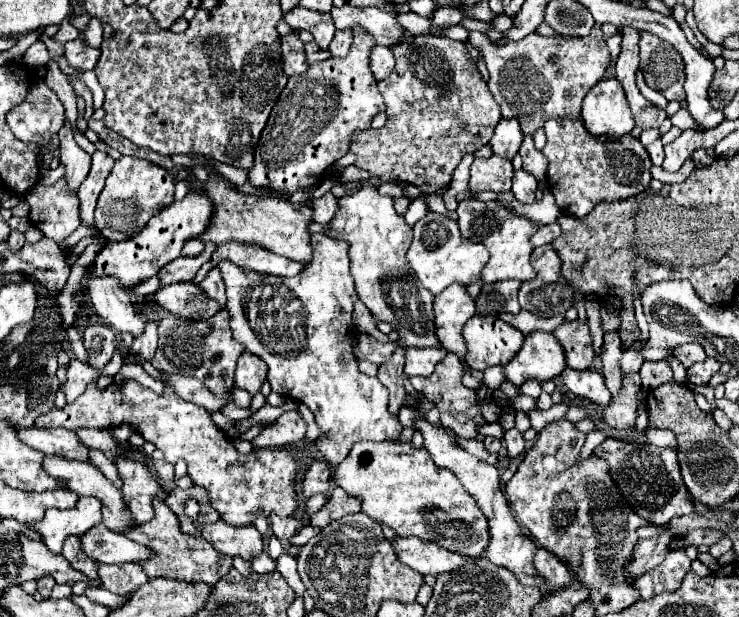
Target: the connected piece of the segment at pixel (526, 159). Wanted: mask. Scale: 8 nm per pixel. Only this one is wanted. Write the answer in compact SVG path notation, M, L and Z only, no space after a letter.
M530 136L524 138L522 148L520 148L520 156L522 156L522 162L524 162L522 168L528 174L532 174L536 180L544 180L546 178L548 160L546 160L546 156L540 150L536 150L536 146L534 146L534 142L532 142Z

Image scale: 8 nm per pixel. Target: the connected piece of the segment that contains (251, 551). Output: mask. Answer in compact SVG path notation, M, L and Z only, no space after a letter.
M218 520L214 524L198 524L196 528L202 532L202 538L208 540L218 552L228 556L242 556L244 560L250 560L254 554L264 552L264 540L260 532L250 526L230 526L224 524L224 520Z

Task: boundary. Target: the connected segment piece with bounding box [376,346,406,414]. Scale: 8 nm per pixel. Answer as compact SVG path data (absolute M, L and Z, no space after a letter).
M396 346L394 354L378 366L378 374L376 378L390 390L390 402L388 402L388 410L392 414L398 414L404 398L406 398L406 392L404 392L404 348L402 346Z

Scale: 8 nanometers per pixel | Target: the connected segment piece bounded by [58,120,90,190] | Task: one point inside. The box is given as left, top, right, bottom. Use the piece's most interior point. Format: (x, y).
(77, 162)

